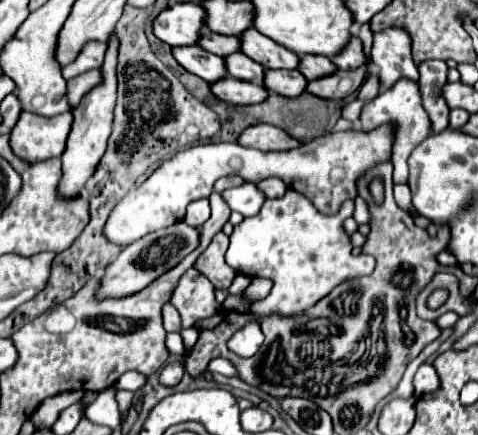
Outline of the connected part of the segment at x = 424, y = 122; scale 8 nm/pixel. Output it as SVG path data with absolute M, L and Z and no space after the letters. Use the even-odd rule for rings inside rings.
M407 78L397 80L391 88L387 88L375 100L371 100L369 104L363 106L363 110L361 110L363 130L371 130L371 128L377 128L379 124L387 124L387 122L395 122L399 128L399 136L395 138L395 148L393 148L393 166L395 166L395 182L405 184L407 174L409 174L409 168L407 168L409 154L413 152L413 148L417 144L421 144L431 134L431 120L421 104L419 82L407 80Z

